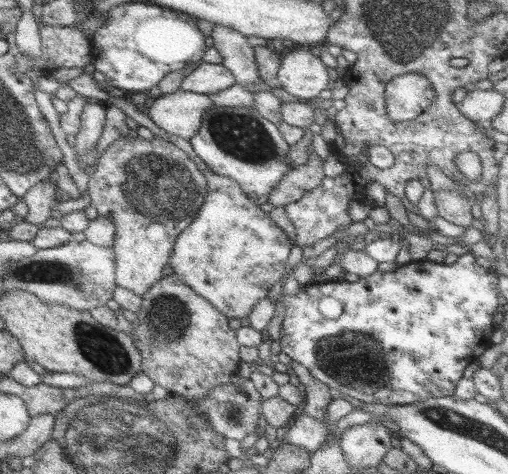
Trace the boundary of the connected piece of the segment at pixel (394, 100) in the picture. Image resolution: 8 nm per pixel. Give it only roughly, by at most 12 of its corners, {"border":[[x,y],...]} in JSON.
{"border":[[416,73],[392,78],[384,90],[394,122],[418,118],[435,91]]}

